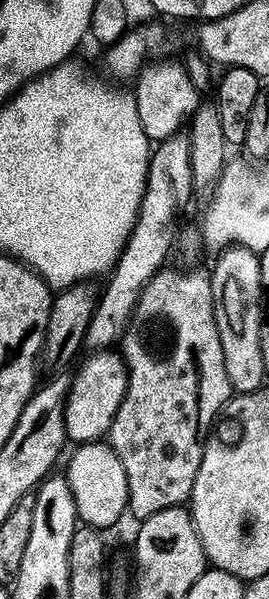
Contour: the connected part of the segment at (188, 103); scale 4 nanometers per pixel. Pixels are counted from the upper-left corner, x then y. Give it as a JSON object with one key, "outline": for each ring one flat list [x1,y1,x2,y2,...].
{"outline":[[160,58,145,64,134,80,138,122,142,122,142,130,152,142,177,135,191,121,196,113,196,107,202,103,202,94,194,88,194,83,190,82,183,63,176,61,175,64,168,59]]}

